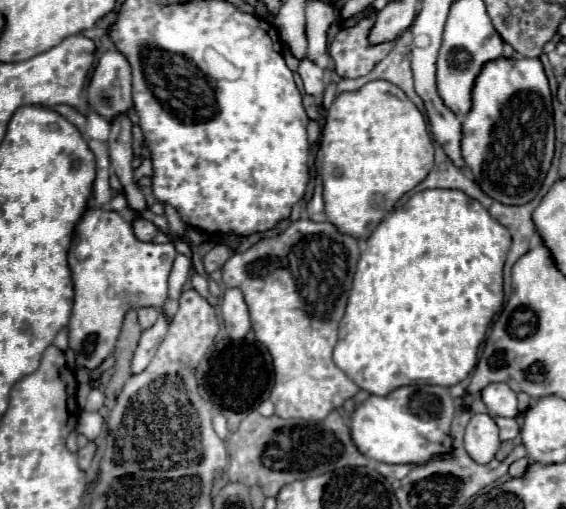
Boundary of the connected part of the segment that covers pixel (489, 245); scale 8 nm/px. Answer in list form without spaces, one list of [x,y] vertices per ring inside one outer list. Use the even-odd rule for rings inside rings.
[[[424,189],[414,193],[402,207],[394,209],[390,215],[386,215],[380,225],[374,229],[374,233],[366,241],[366,251],[360,253],[358,267],[352,281],[352,291],[348,297],[348,307],[344,313],[344,319],[340,321],[338,331],[338,343],[334,347],[334,361],[356,385],[372,395],[388,395],[392,389],[400,385],[442,385],[452,387],[460,381],[464,381],[470,371],[476,367],[478,361],[478,347],[486,335],[494,315],[502,310],[504,303],[504,291],[502,291],[502,269],[508,255],[508,249],[512,245],[512,237],[504,225],[500,225],[476,199],[468,197],[466,193],[460,193],[458,189]]]

